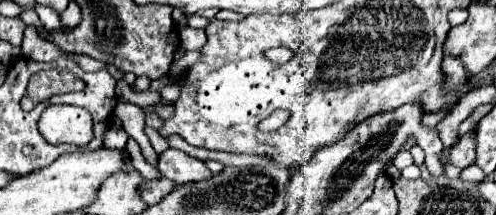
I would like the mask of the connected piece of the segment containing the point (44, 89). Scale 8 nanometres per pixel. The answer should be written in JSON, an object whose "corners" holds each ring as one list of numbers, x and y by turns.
{"corners":[[48,69,48,71,38,71,30,77,26,95,20,101,20,107,24,111,32,111,40,101,73,91,82,91,86,83,72,75,68,69]]}

